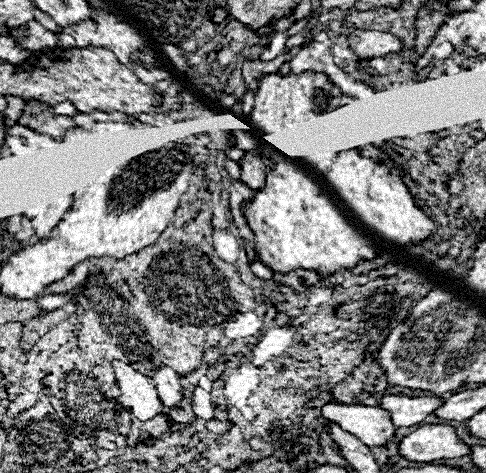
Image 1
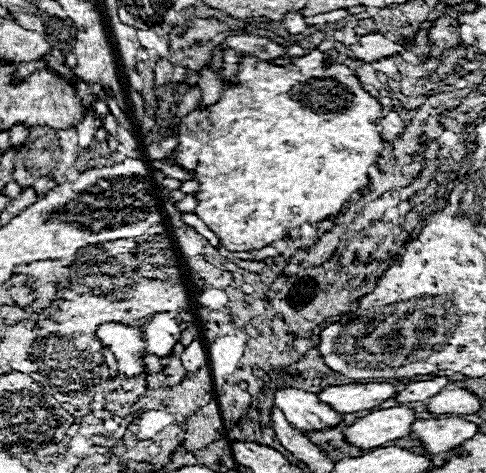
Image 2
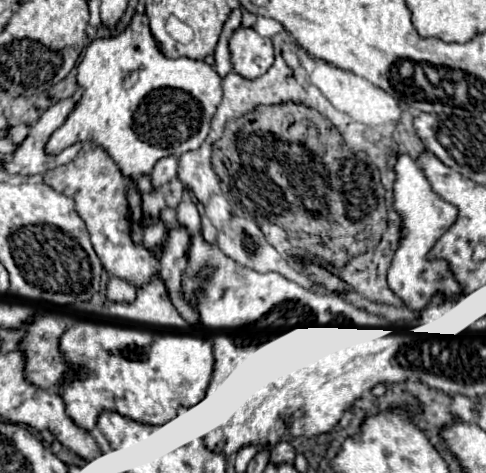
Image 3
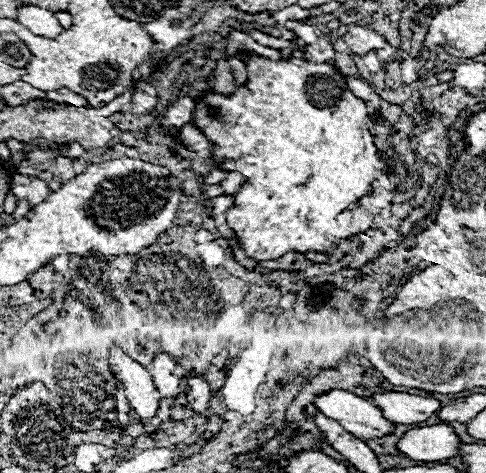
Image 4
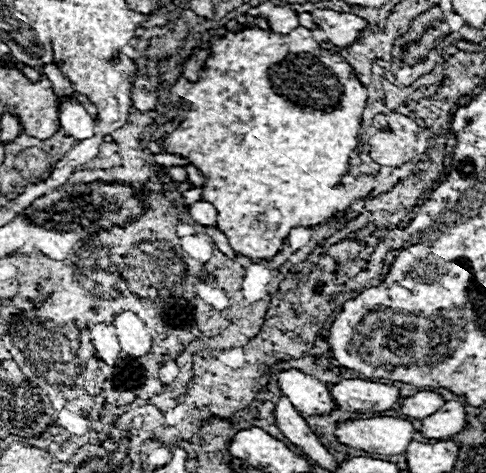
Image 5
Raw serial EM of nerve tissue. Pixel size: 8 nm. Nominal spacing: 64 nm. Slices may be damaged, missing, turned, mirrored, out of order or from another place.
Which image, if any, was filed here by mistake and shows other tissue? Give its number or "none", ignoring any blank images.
3

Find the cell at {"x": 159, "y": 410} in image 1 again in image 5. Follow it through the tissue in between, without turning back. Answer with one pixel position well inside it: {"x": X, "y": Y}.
{"x": 104, "y": 337}

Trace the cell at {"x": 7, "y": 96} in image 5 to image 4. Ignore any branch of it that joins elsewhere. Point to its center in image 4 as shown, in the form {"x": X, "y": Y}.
{"x": 89, "y": 125}

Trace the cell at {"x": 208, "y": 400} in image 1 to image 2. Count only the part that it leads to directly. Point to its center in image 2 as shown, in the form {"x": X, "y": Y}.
{"x": 195, "y": 357}

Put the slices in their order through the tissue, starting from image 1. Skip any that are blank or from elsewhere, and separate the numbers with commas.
1, 4, 2, 5

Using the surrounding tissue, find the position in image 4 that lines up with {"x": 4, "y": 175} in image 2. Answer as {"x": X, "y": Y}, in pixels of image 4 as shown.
{"x": 9, "y": 171}

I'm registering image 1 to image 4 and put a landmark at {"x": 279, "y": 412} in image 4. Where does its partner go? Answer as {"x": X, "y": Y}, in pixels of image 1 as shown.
{"x": 276, "y": 414}

